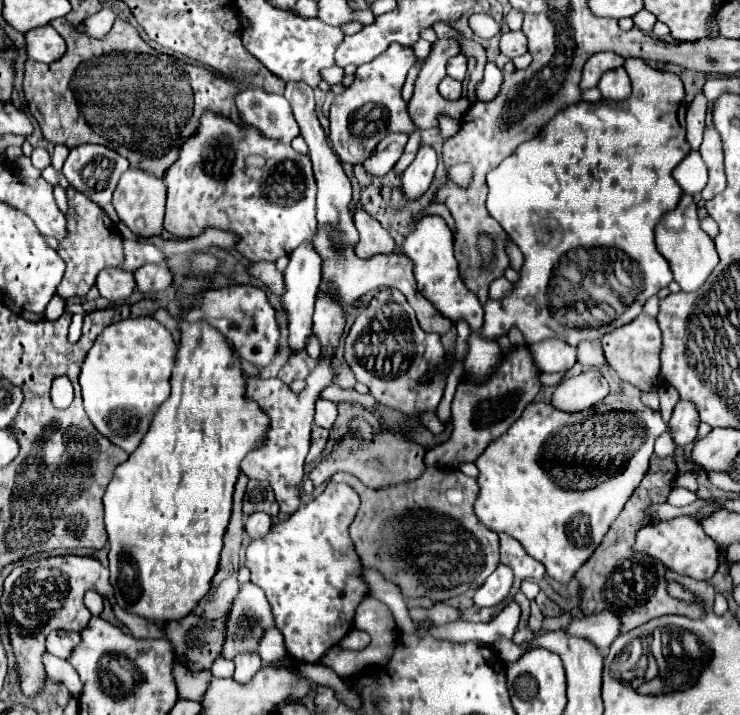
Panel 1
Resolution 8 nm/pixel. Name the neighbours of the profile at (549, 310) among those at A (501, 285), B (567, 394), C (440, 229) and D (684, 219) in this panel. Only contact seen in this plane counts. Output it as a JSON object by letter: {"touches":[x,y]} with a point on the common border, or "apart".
{"A":{"touches":[504,297]},"B":"apart","C":{"touches":[483,320]},"D":{"touches":[654,238]}}

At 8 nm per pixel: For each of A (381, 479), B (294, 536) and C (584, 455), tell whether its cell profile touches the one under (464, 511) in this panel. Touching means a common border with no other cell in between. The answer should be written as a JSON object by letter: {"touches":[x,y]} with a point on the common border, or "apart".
{"A":{"touches":[371,486]},"B":{"touches":[353,518]},"C":{"touches":[476,515]}}

